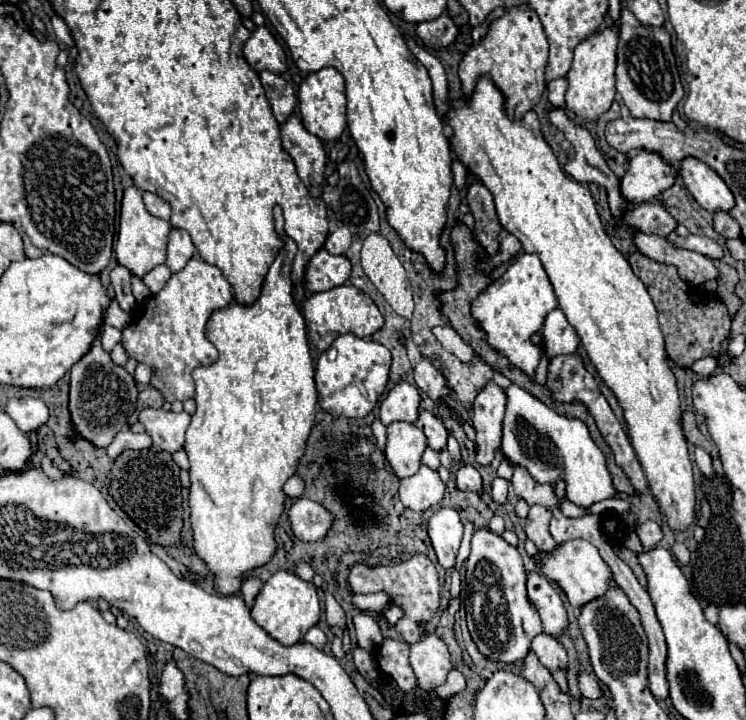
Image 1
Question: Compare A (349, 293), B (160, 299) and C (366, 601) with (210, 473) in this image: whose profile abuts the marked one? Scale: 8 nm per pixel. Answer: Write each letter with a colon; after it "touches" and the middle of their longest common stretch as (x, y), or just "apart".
A: touches (306, 326)
B: touches (211, 343)
C: apart

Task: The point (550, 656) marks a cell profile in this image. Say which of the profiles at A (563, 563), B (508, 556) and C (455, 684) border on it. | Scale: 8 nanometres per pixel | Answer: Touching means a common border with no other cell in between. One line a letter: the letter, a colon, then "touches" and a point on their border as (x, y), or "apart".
A: apart
B: touches (533, 638)
C: apart

